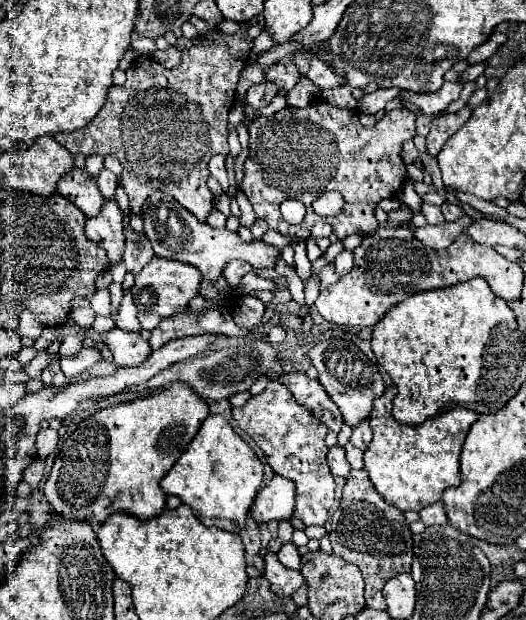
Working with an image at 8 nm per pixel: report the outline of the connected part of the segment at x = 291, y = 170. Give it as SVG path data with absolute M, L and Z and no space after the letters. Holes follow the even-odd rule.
M319 99L313 101L305 109L281 109L279 113L271 117L255 117L249 123L249 159L243 167L243 183L241 191L251 201L255 213L259 219L263 219L271 229L279 231L281 235L287 235L291 239L309 239L313 225L321 219L311 209L311 203L321 197L325 191L339 191L345 199L345 205L339 215L327 217L325 221L335 227L335 235L339 239L345 239L349 235L371 235L379 223L373 215L377 203L381 199L393 197L407 181L407 167L401 159L401 147L407 139L415 137L415 113L407 111L405 107L387 111L381 121L375 123L375 127L363 127L359 123L359 113L353 109L339 109L331 107L327 101ZM285 199L297 199L307 207L307 215L299 225L289 225L283 221L279 205Z

